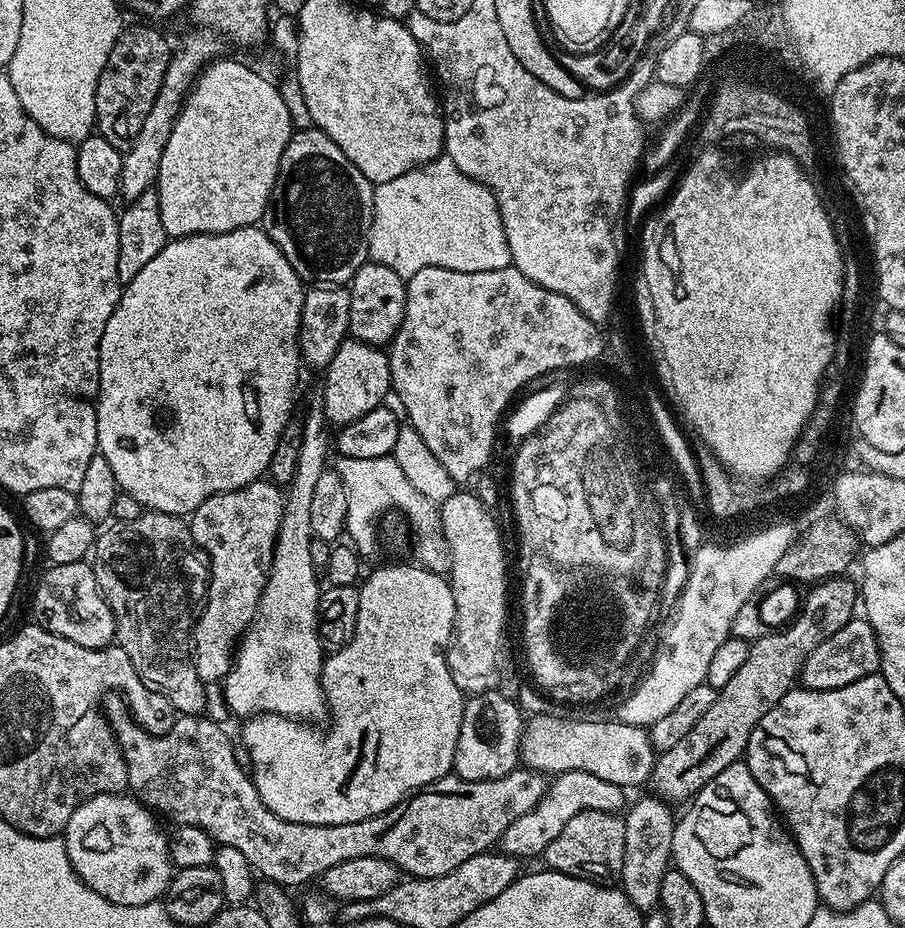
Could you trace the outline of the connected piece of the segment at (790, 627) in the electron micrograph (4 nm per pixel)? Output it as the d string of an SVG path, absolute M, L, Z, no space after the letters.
M841 574L819 581L809 591L813 592L803 597L799 611L789 623L779 630L768 630L764 636L751 641L742 670L718 689L714 706L698 718L698 726L675 746L670 746L670 750L657 755L650 781L651 791L656 796L665 802L691 801L714 774L722 774L726 766L737 763L747 753L754 726L782 702L786 693L797 687L806 658L810 658L814 649L826 642L830 634L838 634L846 622L854 619L855 612L852 611L858 608L858 584L855 579L848 578Z

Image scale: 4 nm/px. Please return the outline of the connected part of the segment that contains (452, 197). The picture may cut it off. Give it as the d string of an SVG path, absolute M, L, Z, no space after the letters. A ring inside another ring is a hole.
M447 154L375 185L368 254L371 263L390 266L394 274L405 278L426 266L481 272L502 270L512 263L494 194L482 182L462 174Z

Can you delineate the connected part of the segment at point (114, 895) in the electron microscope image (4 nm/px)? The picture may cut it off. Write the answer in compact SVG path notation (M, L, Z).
M102 794L82 802L74 814L70 814L70 822L64 827L62 839L70 862L90 890L102 894L110 902L118 906L142 906L155 904L168 891L168 884L174 875L174 867L169 852L169 837L164 837L162 829L156 825L157 817L145 808L131 794Z

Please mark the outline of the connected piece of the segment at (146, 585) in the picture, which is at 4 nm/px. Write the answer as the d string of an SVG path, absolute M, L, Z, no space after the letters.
M145 510L138 518L112 522L108 526L105 532L101 531L97 535L94 545L96 560L91 561L91 566L101 594L112 607L118 646L126 650L138 678L147 688L167 698L177 713L199 716L209 707L210 698L204 680L198 678L194 659L194 633L196 621L208 599L210 569L200 547L194 542L189 521L165 512Z

